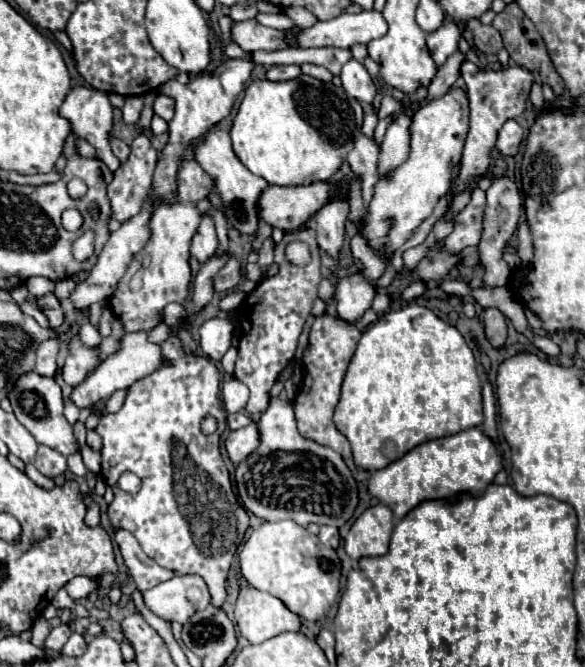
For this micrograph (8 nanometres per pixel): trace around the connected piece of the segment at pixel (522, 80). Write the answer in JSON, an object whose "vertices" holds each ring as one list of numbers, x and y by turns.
{"vertices":[[464,61,460,67,460,73,466,81,466,89,468,89,468,99,470,99,470,131,464,143,464,153,462,153,462,161,460,161,460,171,458,175,452,179,452,187,450,187,450,201,454,201,454,197,462,191,474,189,476,183,474,179,480,179,486,175,488,167,490,167,490,155,494,151,496,145,496,135,500,131,500,127,508,121,508,119,516,119,524,107,526,107,526,99,530,93,530,85,534,81,534,75,522,67,506,67,506,69,498,69,498,71,486,71,476,67,470,61]]}

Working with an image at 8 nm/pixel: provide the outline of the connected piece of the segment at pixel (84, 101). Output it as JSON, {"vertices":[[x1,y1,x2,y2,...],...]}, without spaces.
{"vertices":[[74,87,68,97,64,99,62,107,60,107,60,115,64,119,70,121,72,133,84,141,88,141,90,145,96,147,96,157,110,169,116,171,120,167,120,161,114,157,114,153,108,147,108,135,112,129,112,105,108,101,108,95,98,91,98,89,88,89,88,87]]}

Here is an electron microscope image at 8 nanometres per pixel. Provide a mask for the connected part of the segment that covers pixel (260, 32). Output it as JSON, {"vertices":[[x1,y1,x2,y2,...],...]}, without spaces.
{"vertices":[[256,19,232,23,232,41,240,45,246,53,264,49,264,51,276,51,288,47,286,33,270,29,260,25]]}

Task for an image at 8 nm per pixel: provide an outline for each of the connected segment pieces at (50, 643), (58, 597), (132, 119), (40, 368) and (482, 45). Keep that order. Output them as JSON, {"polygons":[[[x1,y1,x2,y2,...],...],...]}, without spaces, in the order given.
{"polygons":[[[58,625,58,627,54,627,52,631,50,631,50,635,46,637,46,641,44,641,44,649,50,649,50,651,62,651,62,647,64,647,64,643,68,641,68,637,70,637,70,627,68,625]],[[63,587,52,599,51,604,53,604,56,608,69,608,71,611,74,611,73,608,75,602,68,595,65,587]],[[126,97,126,103,122,107,122,115,124,115,124,123,134,125,140,117,140,111,144,107,144,99,142,97]],[[46,339,36,349,36,371,46,377,56,375,56,353,58,353,58,341]],[[468,19,466,27,474,35,476,49,480,49,484,53,496,53,502,47,500,31,496,31,492,25,482,25,478,19]]]}

